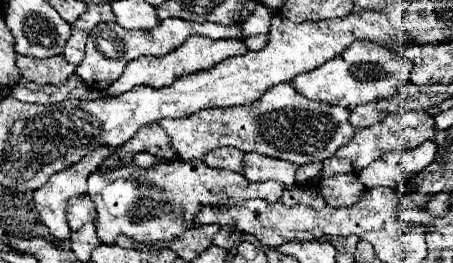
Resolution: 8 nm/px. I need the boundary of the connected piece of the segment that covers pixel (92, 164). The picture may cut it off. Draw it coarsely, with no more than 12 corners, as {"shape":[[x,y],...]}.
{"shape":[[104,146],[34,190],[34,206],[58,246],[68,246],[66,204],[86,192]]}

